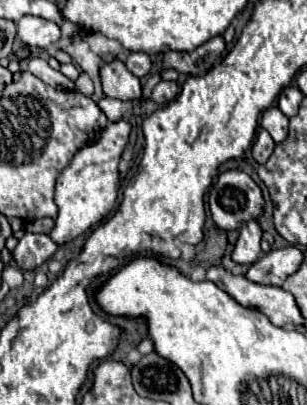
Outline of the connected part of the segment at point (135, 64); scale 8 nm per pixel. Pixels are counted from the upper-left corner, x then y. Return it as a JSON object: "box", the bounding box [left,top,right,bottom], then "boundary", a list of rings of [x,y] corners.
{"box":[125,53,151,79],"boundary":[[[131,53],[131,55],[127,57],[125,65],[127,65],[127,69],[129,69],[135,77],[139,77],[139,79],[147,77],[149,71],[151,71],[151,59],[149,59],[147,53]]]}

